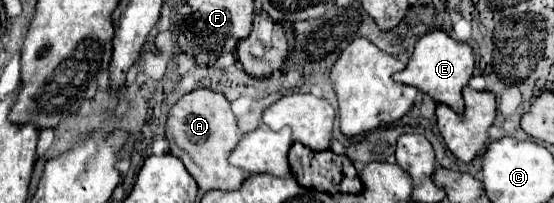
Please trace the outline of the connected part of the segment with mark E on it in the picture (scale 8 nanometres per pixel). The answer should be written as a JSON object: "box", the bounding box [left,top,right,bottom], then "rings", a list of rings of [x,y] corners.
{"box":[392,29,474,111],"rings":[[[436,29],[436,31],[430,31],[430,33],[422,35],[416,41],[414,53],[410,55],[410,61],[408,61],[406,69],[400,71],[400,73],[394,73],[392,79],[424,91],[436,103],[446,103],[454,111],[462,111],[464,109],[462,89],[468,85],[468,79],[472,77],[472,71],[474,71],[472,47],[468,43],[458,43],[448,33]]]}

